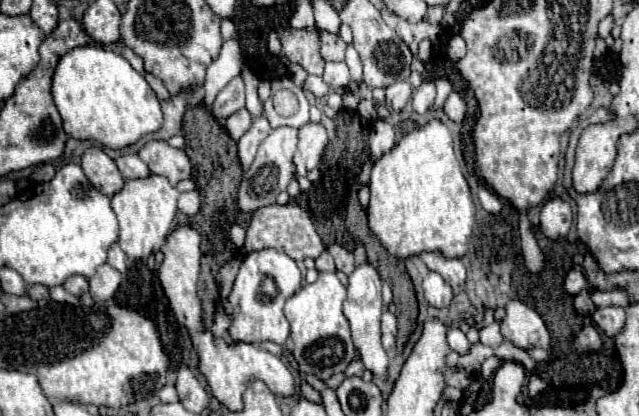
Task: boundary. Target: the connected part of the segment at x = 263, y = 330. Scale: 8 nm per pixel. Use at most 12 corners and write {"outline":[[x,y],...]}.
{"outline":[[250,252],[222,310],[232,342],[284,344],[292,258]]}

